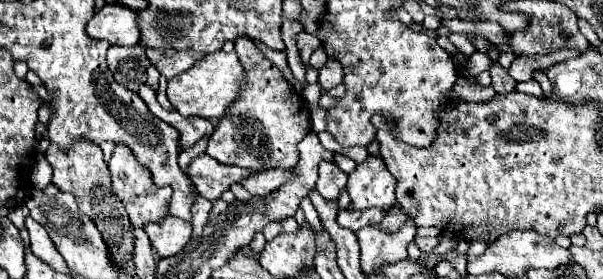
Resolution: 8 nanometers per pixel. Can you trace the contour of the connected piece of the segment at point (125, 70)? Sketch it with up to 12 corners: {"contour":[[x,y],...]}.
{"contour":[[110,45],[108,67],[130,91],[146,83],[142,47]]}

